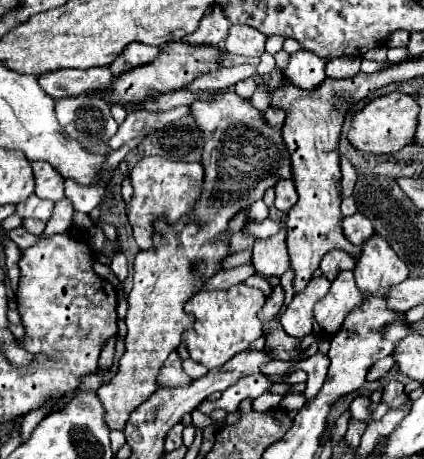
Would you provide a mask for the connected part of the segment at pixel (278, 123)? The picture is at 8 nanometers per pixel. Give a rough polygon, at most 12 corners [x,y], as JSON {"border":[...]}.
{"border":[[268,108],[266,120],[272,128],[282,128],[286,112]]}

